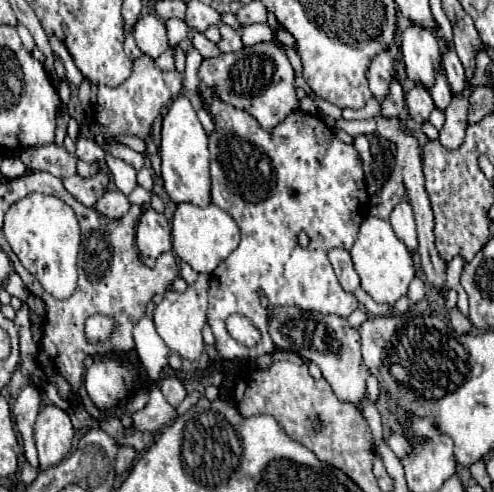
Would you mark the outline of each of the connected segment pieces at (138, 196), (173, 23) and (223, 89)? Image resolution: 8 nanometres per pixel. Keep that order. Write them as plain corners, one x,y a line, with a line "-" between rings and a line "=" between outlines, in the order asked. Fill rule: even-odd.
136,186
134,192
128,196
128,200
130,200
132,204
138,204
138,206
148,206
152,194
154,194
152,190
146,190
146,188
142,188
142,186
=
178,18
166,20
166,30
168,30
170,46
182,42
182,40
188,36
188,26
186,26
186,22
184,22
184,20
178,20
=
276,40
270,44
246,46
240,52
224,52
216,58
204,58
198,76
200,92
216,88
216,94
222,102
246,110
262,128
270,130
290,112
298,110
298,98
294,94
294,70

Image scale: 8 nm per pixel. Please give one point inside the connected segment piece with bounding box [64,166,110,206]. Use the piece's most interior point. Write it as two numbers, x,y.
86,190

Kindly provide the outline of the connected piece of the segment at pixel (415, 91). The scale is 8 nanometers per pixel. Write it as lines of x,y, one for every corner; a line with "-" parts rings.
414,86
408,94
406,94
406,106
408,106
408,112
410,116
418,122
418,124
424,124
430,116
430,112
434,110
434,102
430,98
430,92
428,88
424,86

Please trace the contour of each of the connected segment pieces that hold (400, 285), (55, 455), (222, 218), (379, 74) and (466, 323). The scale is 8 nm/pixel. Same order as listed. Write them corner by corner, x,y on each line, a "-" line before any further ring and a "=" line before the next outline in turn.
376,216
364,218
358,238
350,250
354,268
362,280
362,288
378,302
378,304
394,304
402,296
406,296
410,282
414,280
416,268
410,250
406,244
394,234
392,226
386,220
380,220
=
54,404
44,406
38,414
34,430
40,470
60,464
70,452
74,438
74,426
68,414
=
194,204
176,206
172,218
172,246
178,258
188,262
196,272
210,274
222,260
226,260
236,250
238,242
240,242
240,230
234,218
216,204
210,204
206,208
=
380,52
368,68
370,92
378,104
380,100
384,100
384,92
388,92
388,84
392,84
394,74
396,74
396,62
392,58
392,52
=
458,308
450,310
450,326
454,328
456,334
468,334
474,328
472,322
468,320
468,316
464,316

